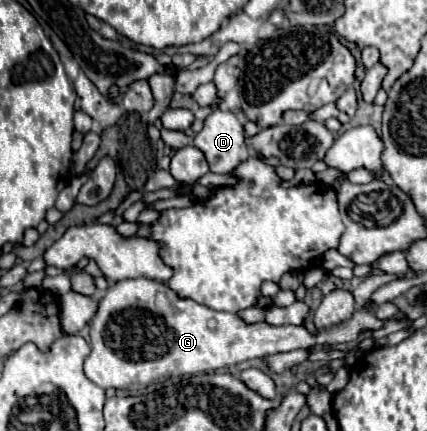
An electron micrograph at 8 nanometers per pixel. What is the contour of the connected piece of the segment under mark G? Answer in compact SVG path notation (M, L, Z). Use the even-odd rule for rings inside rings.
M133 278L133 280L119 280L119 282L115 282L115 284L111 284L111 286L107 288L107 294L105 294L105 298L99 302L97 314L93 316L93 320L91 320L89 326L91 326L91 354L87 356L85 366L83 366L85 376L87 376L89 380L93 380L93 382L95 382L97 386L101 386L101 388L139 390L139 388L145 388L145 386L149 386L149 384L153 384L153 382L159 382L159 380L167 380L167 378L175 378L175 376L183 376L183 374L211 372L211 370L227 368L227 366L233 366L233 364L241 364L241 362L251 360L251 358L265 358L265 356L271 356L271 354L293 352L293 350L299 350L299 348L313 348L313 346L317 346L317 344L321 344L321 346L347 344L347 342L359 340L359 336L361 336L363 332L375 332L375 330L385 328L385 322L379 320L379 318L375 316L375 304L369 302L367 306L359 308L359 310L353 314L353 318L349 318L349 320L345 320L345 322L341 322L341 324L337 324L337 326L331 326L331 328L325 328L325 330L317 330L317 332L309 332L305 326L271 326L271 324L267 324L267 322L247 324L247 322L243 322L235 312L217 312L217 310L209 310L209 308L205 308L205 306L201 306L201 304L197 304L197 302L193 302L193 300L181 300L181 298L179 298L173 290L169 290L163 282L155 282L155 280L149 280L149 278ZM211 318L217 320L217 330L215 330L215 332L211 332L211 330L207 328L207 322L209 322Z

